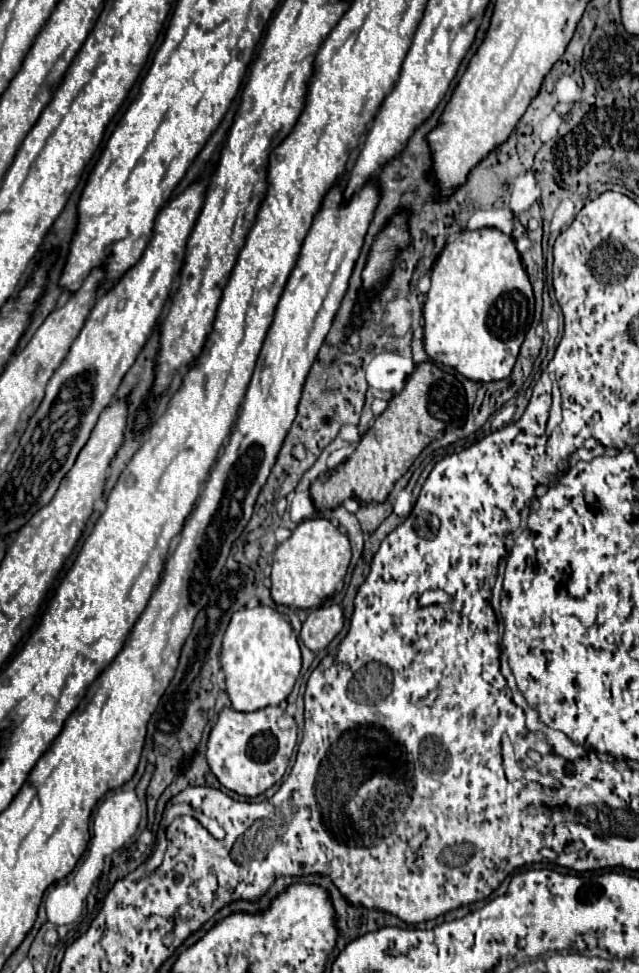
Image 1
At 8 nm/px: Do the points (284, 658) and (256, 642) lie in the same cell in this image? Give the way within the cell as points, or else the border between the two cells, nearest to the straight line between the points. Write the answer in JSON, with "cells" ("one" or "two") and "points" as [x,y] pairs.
{"cells":"one","points":[[273,661]]}

